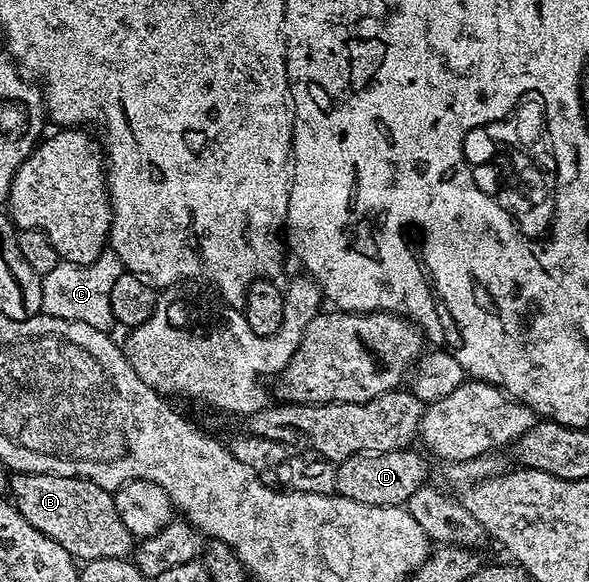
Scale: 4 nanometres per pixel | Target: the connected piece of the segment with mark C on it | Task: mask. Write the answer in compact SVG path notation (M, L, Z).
M112 251L102 252L96 260L87 265L59 260L58 265L52 267L52 271L41 274L42 313L48 317L79 321L97 329L109 330L115 324L109 296L112 295L115 278L123 273L120 259Z

